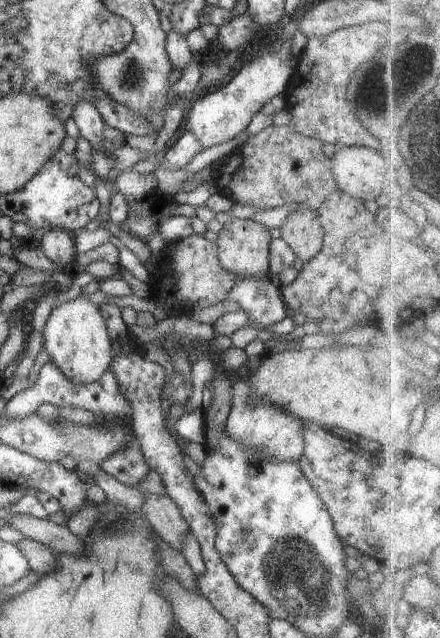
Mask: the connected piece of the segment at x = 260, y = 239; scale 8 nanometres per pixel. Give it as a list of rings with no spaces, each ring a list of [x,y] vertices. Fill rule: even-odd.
[[[231,218],[222,225],[218,232],[218,258],[221,265],[233,272],[239,279],[252,277],[263,279],[270,277],[269,272],[269,244],[271,243],[270,229],[253,219]]]

